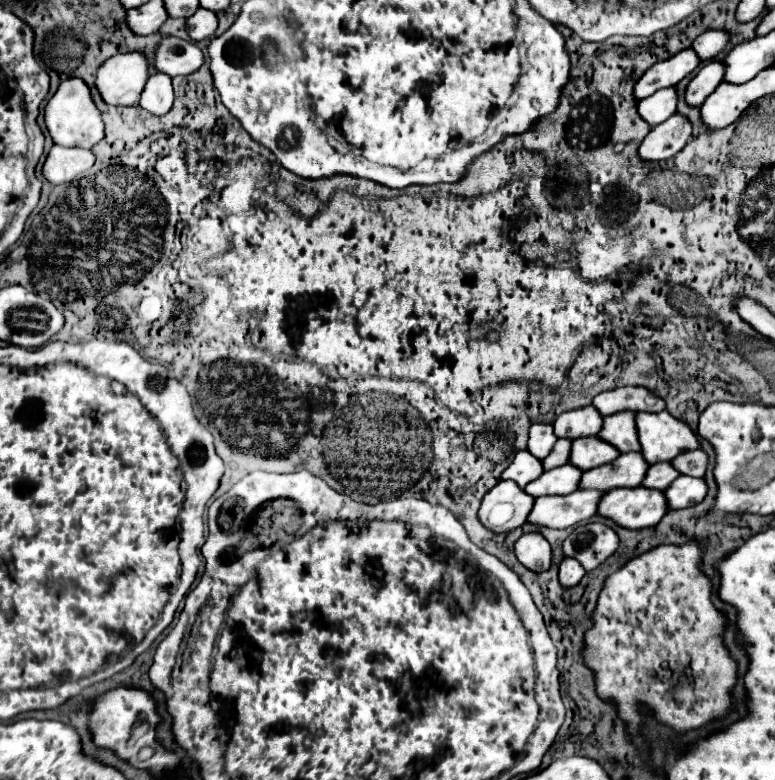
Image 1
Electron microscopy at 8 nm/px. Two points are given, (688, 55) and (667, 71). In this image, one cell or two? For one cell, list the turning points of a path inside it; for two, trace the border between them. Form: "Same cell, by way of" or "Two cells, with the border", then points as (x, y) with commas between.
Same cell, by way of (677, 65)

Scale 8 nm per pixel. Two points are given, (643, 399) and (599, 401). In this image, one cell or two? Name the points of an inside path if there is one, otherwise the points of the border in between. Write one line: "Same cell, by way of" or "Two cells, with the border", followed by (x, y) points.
Same cell, by way of (634, 401)

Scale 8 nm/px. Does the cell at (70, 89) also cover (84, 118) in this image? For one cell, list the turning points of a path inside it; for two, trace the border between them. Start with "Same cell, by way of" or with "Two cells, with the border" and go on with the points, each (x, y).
Same cell, by way of (68, 106)

